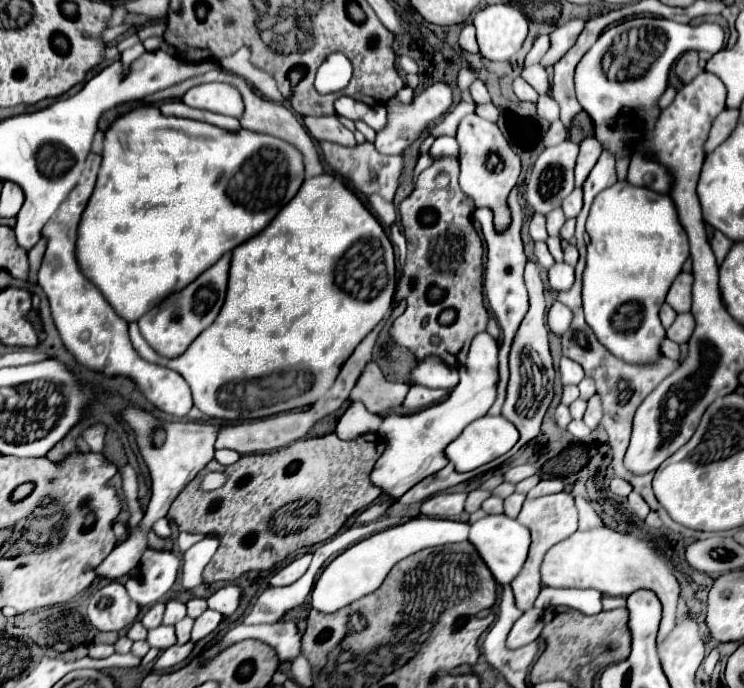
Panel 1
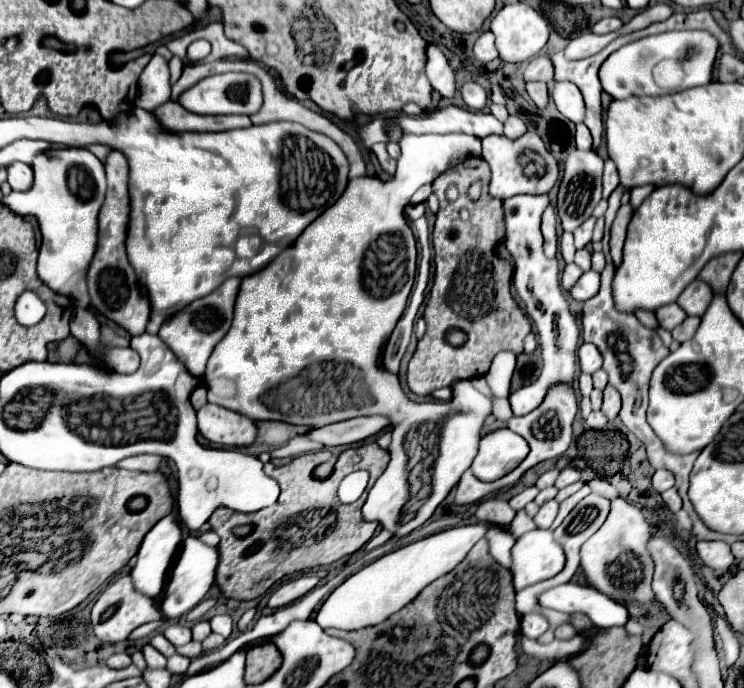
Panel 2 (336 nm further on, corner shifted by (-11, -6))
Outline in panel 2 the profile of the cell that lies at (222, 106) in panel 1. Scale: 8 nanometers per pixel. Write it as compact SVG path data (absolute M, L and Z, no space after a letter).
M227 72L219 76L209 76L201 80L195 88L187 90L181 98L179 104L191 110L193 114L255 114L263 100L261 100L261 84L255 76L251 74L239 74L239 72Z

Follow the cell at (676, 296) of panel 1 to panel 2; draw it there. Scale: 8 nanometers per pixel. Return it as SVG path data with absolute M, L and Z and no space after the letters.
M693 280L677 298L677 304L687 312L687 316L701 316L713 298L713 290L703 280Z

